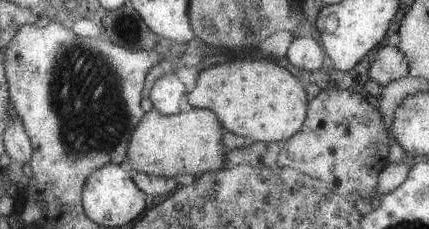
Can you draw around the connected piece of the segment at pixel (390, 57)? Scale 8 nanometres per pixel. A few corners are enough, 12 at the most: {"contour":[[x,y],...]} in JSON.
{"contour":[[381,46],[367,78],[380,87],[408,74],[395,46]]}

